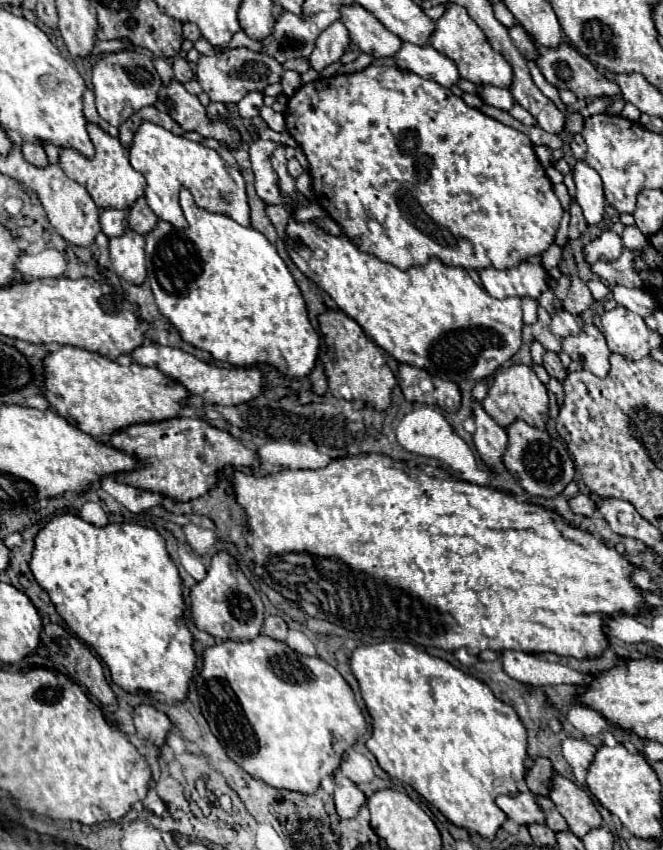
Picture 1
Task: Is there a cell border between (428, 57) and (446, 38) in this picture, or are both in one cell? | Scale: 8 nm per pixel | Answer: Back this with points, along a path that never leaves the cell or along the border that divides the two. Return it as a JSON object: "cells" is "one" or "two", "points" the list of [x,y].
{"cells":"two","points":[[428,44],[431,44],[439,53],[444,53],[448,55],[448,58],[455,61],[460,78]]}

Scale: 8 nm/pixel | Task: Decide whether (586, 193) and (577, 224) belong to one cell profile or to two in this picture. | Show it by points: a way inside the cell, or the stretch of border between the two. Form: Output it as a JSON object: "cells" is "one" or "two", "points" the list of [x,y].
{"cells":"two","points":[[575,197],[577,203],[579,203],[579,205],[581,206],[585,221],[588,223],[588,226]]}

